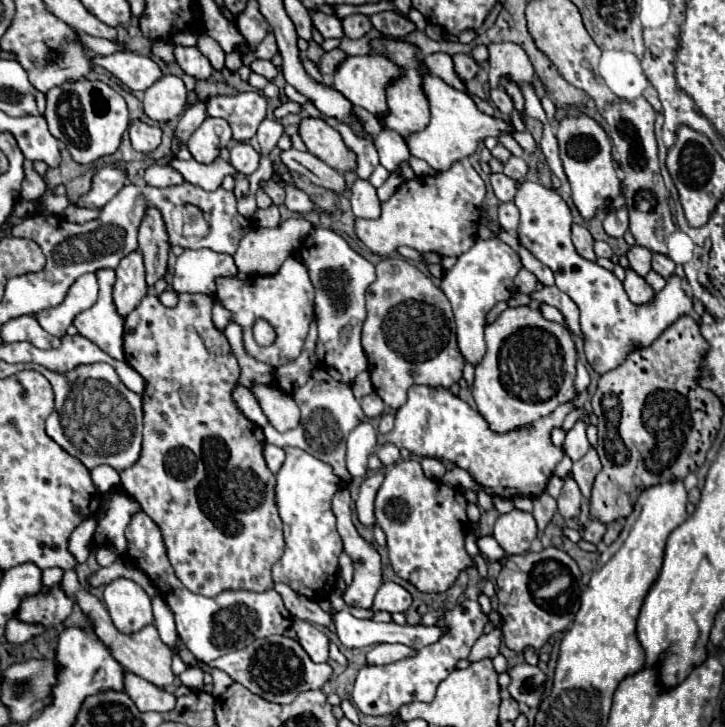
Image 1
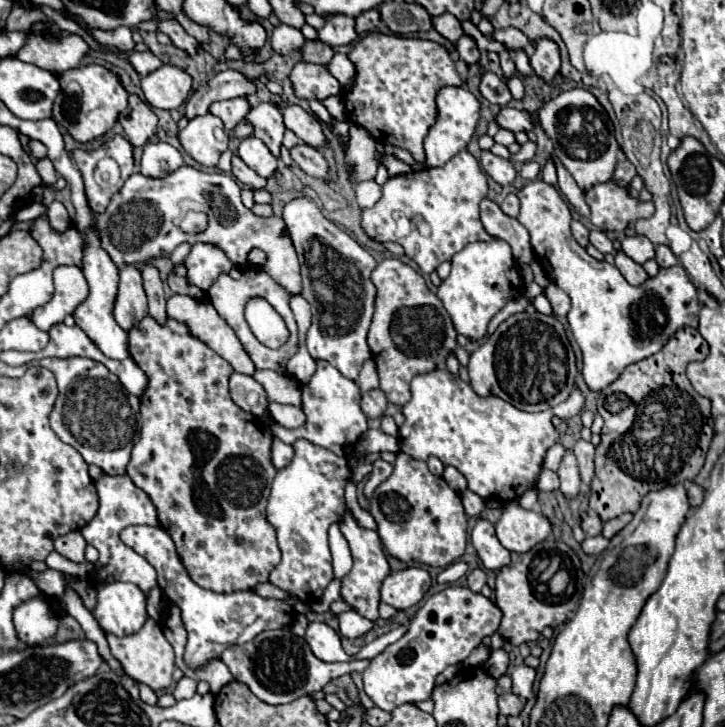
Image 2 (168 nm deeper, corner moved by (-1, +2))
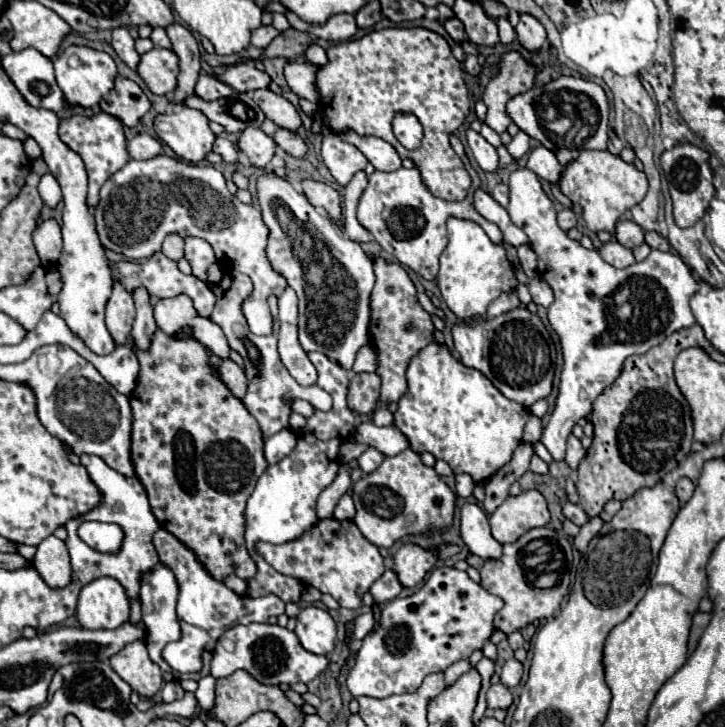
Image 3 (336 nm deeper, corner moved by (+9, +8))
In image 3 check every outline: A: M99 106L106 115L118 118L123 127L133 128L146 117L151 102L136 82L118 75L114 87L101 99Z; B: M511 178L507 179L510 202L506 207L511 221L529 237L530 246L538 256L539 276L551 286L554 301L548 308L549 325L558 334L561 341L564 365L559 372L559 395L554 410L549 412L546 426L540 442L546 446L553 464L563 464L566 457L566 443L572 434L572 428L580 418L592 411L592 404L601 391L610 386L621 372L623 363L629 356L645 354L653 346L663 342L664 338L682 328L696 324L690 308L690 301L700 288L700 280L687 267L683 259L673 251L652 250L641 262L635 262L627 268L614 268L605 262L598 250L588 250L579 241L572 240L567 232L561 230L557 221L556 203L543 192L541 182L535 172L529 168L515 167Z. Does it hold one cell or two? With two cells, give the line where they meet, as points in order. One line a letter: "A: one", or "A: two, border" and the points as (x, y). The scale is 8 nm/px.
A: one
B: one

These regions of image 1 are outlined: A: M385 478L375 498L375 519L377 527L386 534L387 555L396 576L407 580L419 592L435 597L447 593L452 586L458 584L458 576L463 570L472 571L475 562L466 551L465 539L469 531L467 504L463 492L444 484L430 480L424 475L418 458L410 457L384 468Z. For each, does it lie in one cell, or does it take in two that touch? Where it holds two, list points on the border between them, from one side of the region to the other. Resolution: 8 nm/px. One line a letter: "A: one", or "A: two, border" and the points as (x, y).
A: one

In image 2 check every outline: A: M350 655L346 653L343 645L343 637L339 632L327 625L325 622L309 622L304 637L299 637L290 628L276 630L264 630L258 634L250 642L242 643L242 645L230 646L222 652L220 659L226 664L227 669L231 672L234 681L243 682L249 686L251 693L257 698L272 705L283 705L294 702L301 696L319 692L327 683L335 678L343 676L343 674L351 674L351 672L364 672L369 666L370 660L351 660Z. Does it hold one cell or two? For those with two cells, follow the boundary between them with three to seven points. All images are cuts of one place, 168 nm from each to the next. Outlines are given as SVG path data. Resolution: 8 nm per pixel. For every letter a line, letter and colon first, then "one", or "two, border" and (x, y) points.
A: two, border (304, 637), (310, 650), (320, 659), (329, 662), (350, 660)

